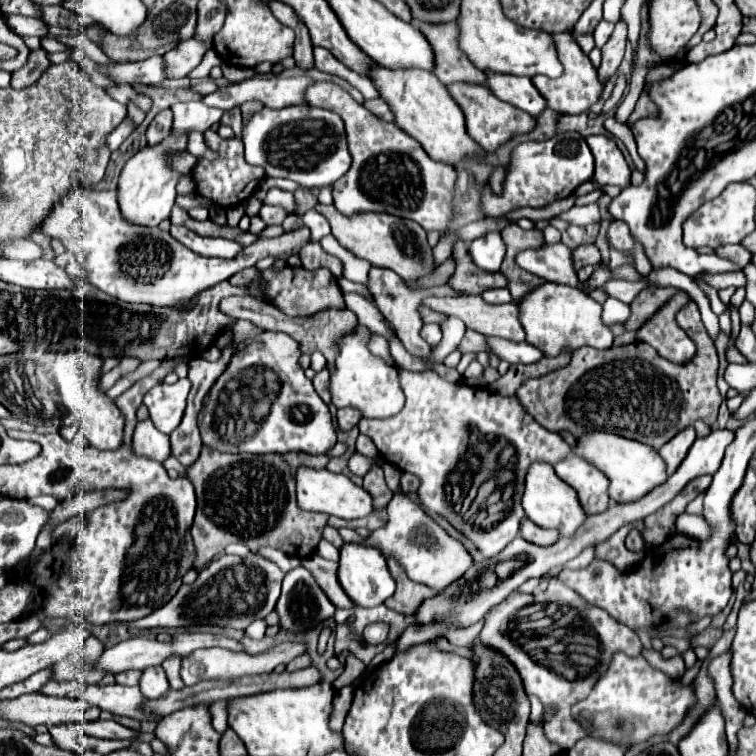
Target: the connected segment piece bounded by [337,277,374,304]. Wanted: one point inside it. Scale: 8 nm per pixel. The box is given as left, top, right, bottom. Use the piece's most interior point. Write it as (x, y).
(345, 285)

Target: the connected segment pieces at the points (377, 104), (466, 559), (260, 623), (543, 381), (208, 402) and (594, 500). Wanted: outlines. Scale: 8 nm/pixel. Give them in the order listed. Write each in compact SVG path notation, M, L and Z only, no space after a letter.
M380 98L364 100L364 106L366 106L372 114L376 114L378 118L382 118L384 122L390 122L390 120L392 120L392 112L390 112L390 108L388 108L388 104L386 104L384 100L380 100Z
M396 490L390 504L386 506L388 524L382 526L370 536L376 548L380 548L386 556L394 556L408 572L408 578L420 584L426 584L436 590L448 588L452 582L462 578L472 566L474 558L468 554L460 540L454 540L444 528L440 528L418 502L414 502L402 490Z
M254 620L250 624L250 628L246 628L246 634L254 640L260 640L264 636L264 632L266 632L266 620Z
M688 302L676 316L684 332L694 340L696 354L686 364L664 360L652 346L632 342L608 350L580 348L568 366L534 380L526 380L516 396L530 416L550 432L568 430L576 438L586 432L610 432L638 440L654 450L692 426L698 418L710 426L718 418L722 396L716 386L718 356L700 320L698 306Z
M264 330L240 342L224 374L212 384L198 414L205 446L218 452L306 452L326 454L336 444L328 406L316 394L300 366L300 348L284 332Z
M570 454L566 460L558 462L554 470L558 478L578 492L578 500L588 516L600 514L610 506L608 478L586 460Z

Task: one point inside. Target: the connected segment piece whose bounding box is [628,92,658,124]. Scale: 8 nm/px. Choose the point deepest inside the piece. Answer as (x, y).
(645, 108)

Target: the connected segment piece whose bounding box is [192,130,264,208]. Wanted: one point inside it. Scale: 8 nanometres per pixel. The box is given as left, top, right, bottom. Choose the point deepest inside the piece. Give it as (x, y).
(228, 180)

